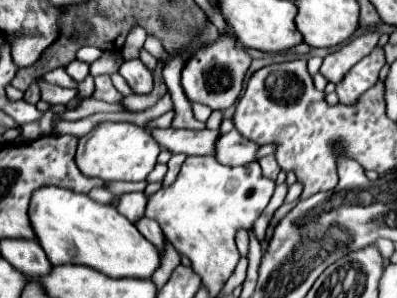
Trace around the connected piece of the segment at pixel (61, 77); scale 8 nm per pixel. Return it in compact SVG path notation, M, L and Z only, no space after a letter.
M63 67L45 73L41 79L45 79L47 83L53 83L53 85L61 85L61 87L77 87L77 81L73 77L69 77Z

